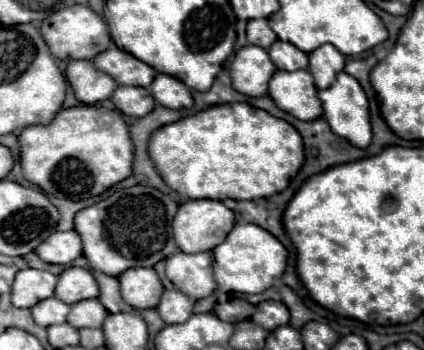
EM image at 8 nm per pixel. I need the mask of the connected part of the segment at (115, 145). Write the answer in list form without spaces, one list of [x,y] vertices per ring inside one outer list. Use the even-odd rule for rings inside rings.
[[[101,106],[63,108],[47,126],[27,126],[19,134],[23,178],[55,198],[85,200],[131,176],[133,142],[123,116]]]

